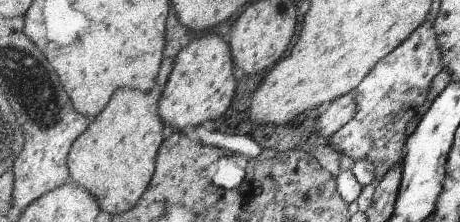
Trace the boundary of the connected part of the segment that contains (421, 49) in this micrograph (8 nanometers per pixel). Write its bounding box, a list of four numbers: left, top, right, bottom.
[329,24,442,177]

